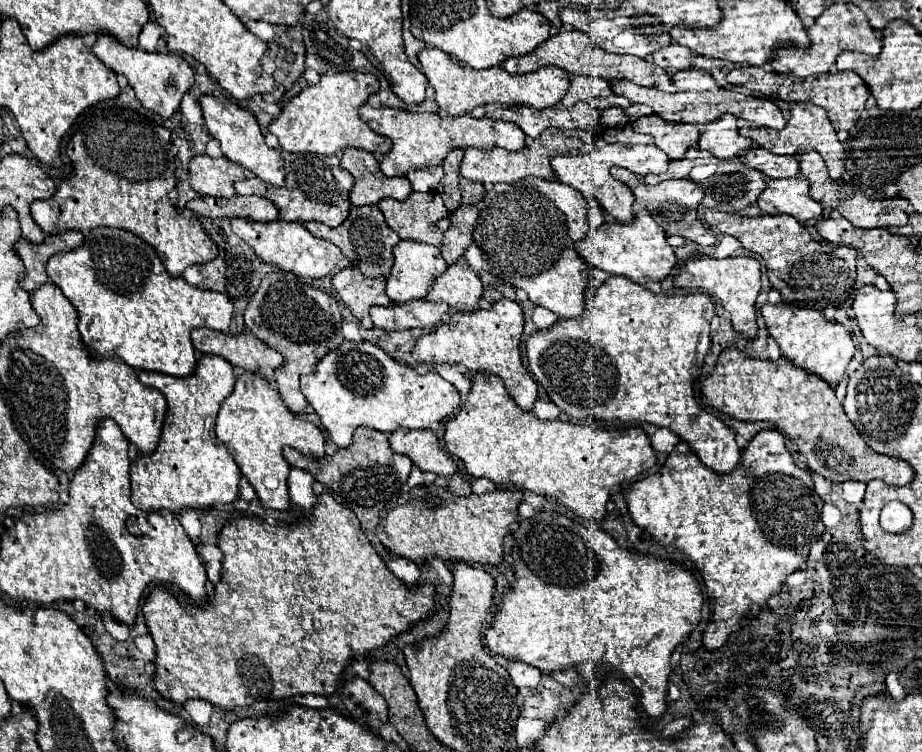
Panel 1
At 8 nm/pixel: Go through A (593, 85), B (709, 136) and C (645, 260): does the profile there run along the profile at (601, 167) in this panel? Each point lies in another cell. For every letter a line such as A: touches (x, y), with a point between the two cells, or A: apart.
A: apart
B: apart
C: touches (624, 222)

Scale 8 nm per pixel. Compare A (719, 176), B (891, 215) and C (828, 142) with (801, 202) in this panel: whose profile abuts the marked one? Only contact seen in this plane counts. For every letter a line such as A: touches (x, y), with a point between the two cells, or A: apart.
A: touches (762, 191)
B: touches (809, 192)
C: apart

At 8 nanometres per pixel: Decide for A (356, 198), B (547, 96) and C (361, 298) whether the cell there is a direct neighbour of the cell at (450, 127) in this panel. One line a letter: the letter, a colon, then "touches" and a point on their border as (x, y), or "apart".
A: touches (388, 176)
B: touches (454, 115)
C: apart

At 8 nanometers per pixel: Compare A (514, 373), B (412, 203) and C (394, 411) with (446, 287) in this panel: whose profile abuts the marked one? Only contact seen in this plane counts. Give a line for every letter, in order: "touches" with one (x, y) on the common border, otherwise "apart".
A: touches (464, 312)
B: apart
C: apart

